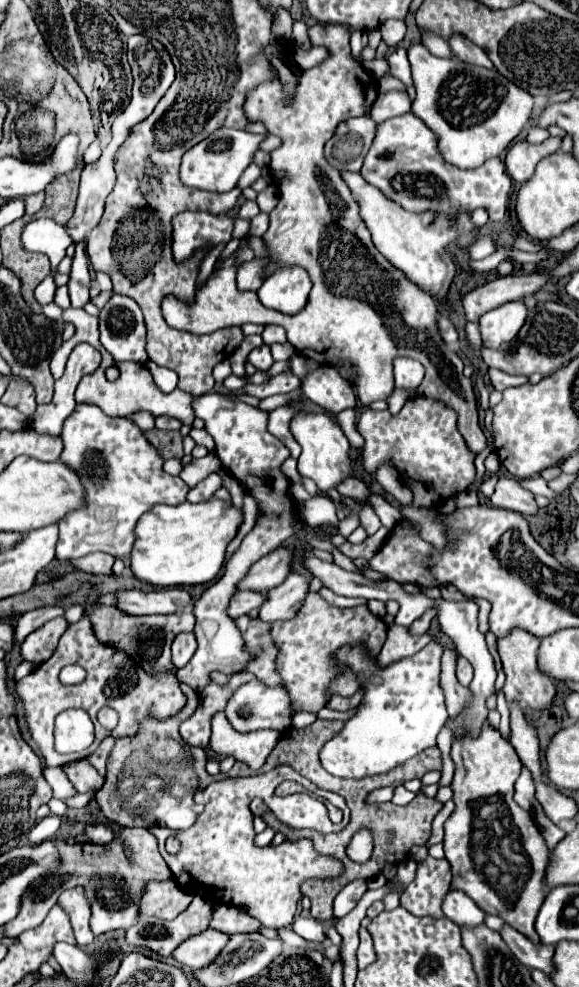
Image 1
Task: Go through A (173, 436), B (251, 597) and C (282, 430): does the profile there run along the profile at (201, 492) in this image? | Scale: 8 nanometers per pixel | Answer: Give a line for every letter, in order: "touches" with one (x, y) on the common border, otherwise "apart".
A: apart
B: apart
C: apart

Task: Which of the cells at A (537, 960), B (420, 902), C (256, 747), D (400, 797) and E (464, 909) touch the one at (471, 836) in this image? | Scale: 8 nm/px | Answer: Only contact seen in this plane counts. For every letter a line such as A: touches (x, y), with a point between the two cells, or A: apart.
A: touches (521, 933)
B: touches (450, 870)
C: apart
D: apart
E: touches (469, 897)

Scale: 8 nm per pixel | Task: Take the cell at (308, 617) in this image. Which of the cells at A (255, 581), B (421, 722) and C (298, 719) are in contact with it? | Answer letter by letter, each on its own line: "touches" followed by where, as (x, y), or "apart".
A: apart
B: touches (349, 644)
C: touches (306, 711)

